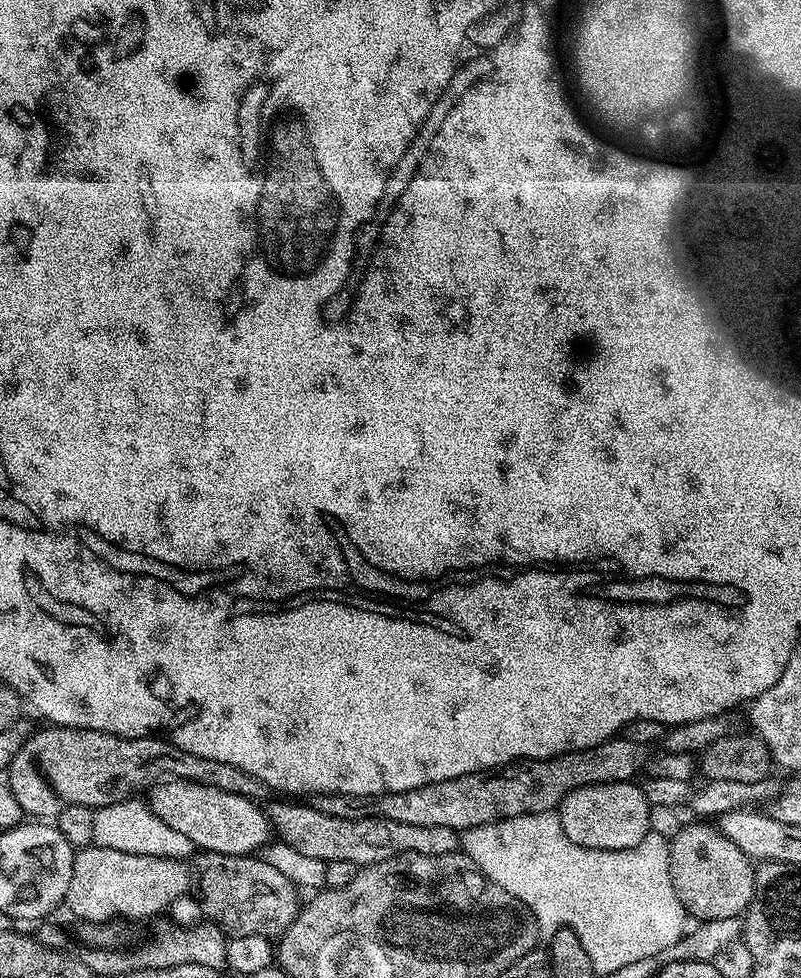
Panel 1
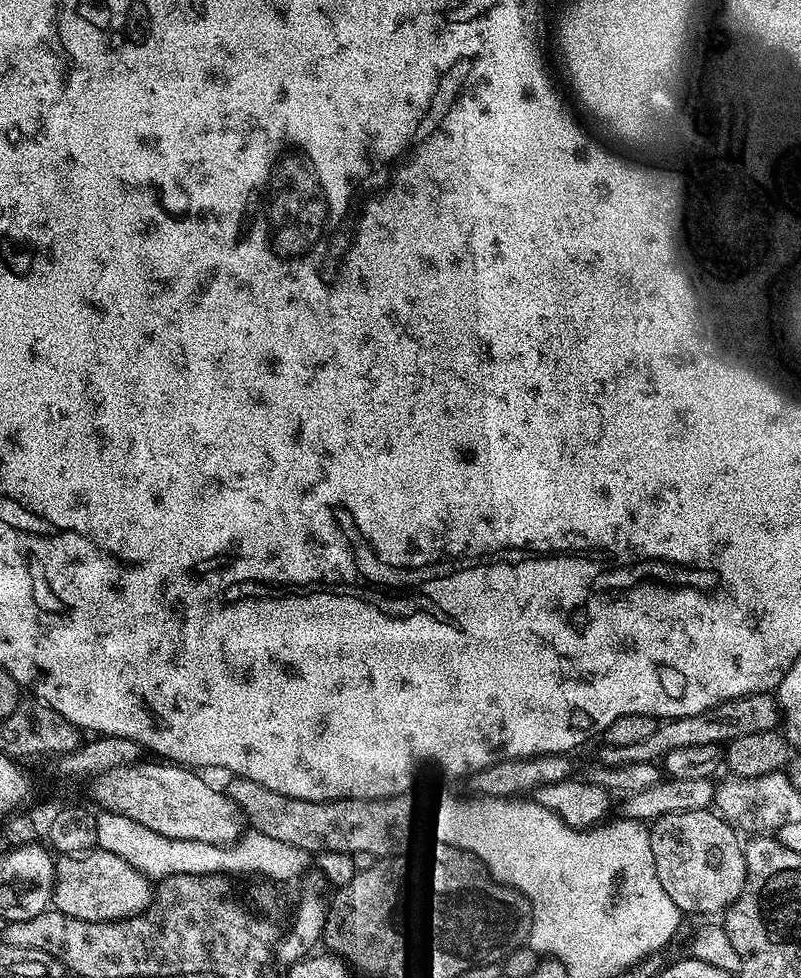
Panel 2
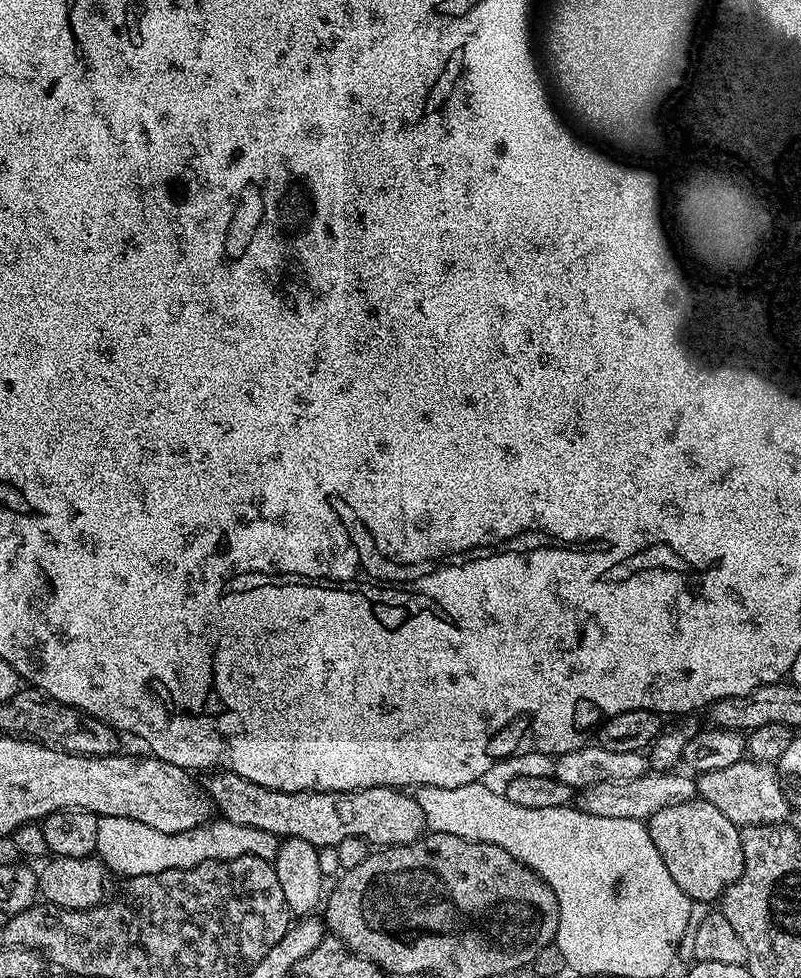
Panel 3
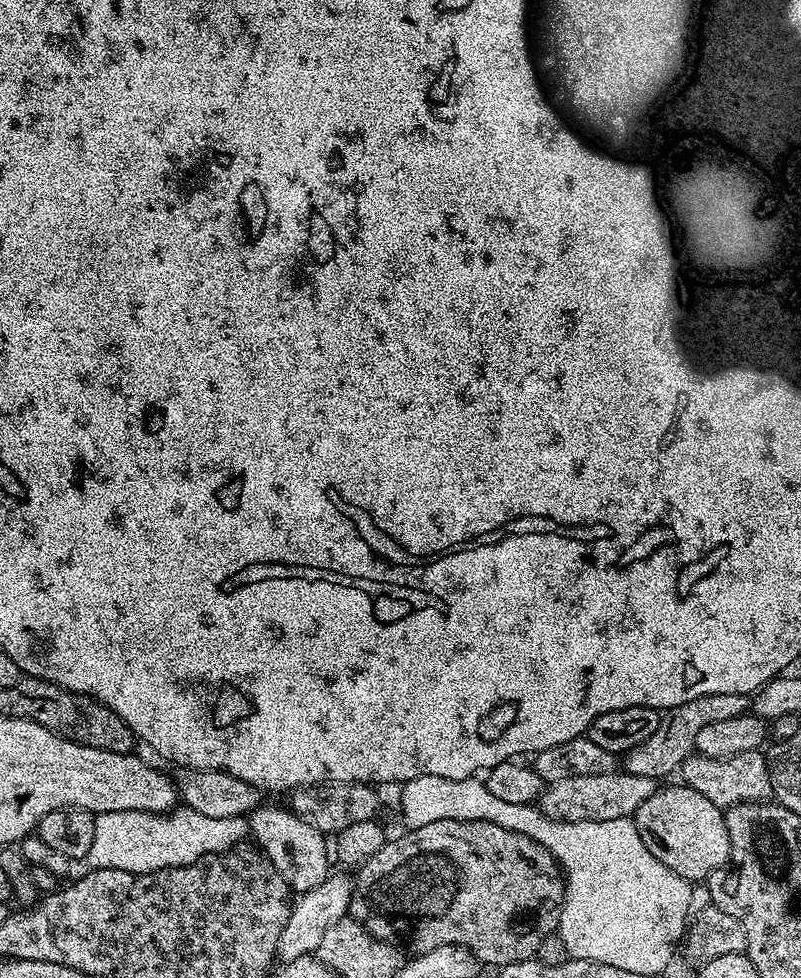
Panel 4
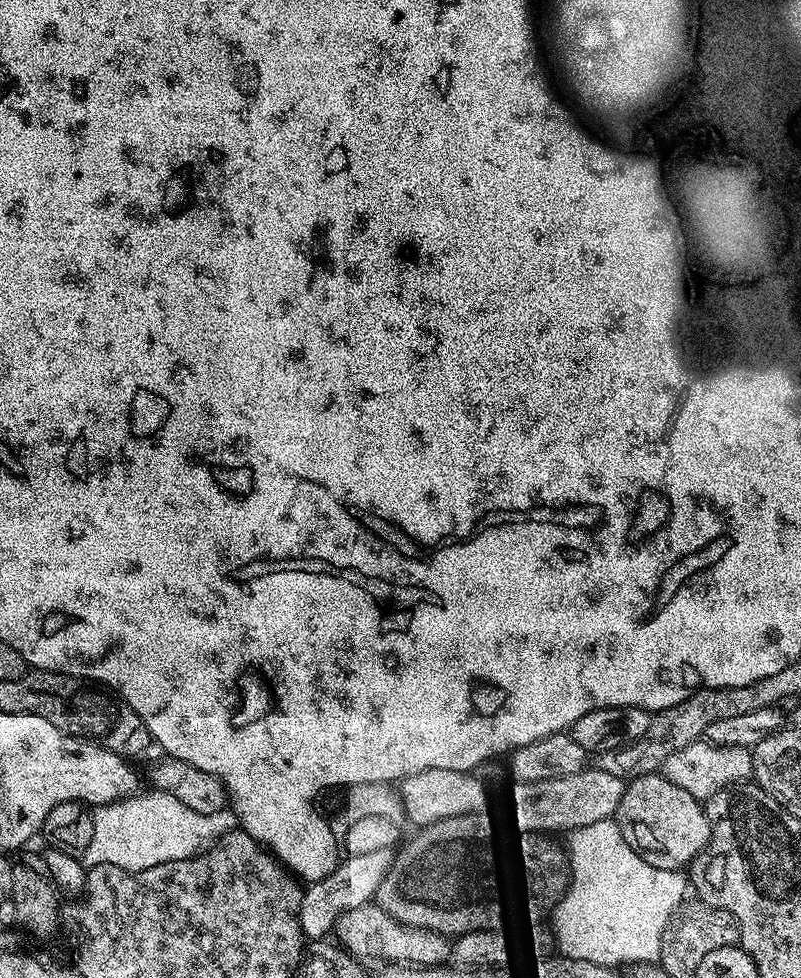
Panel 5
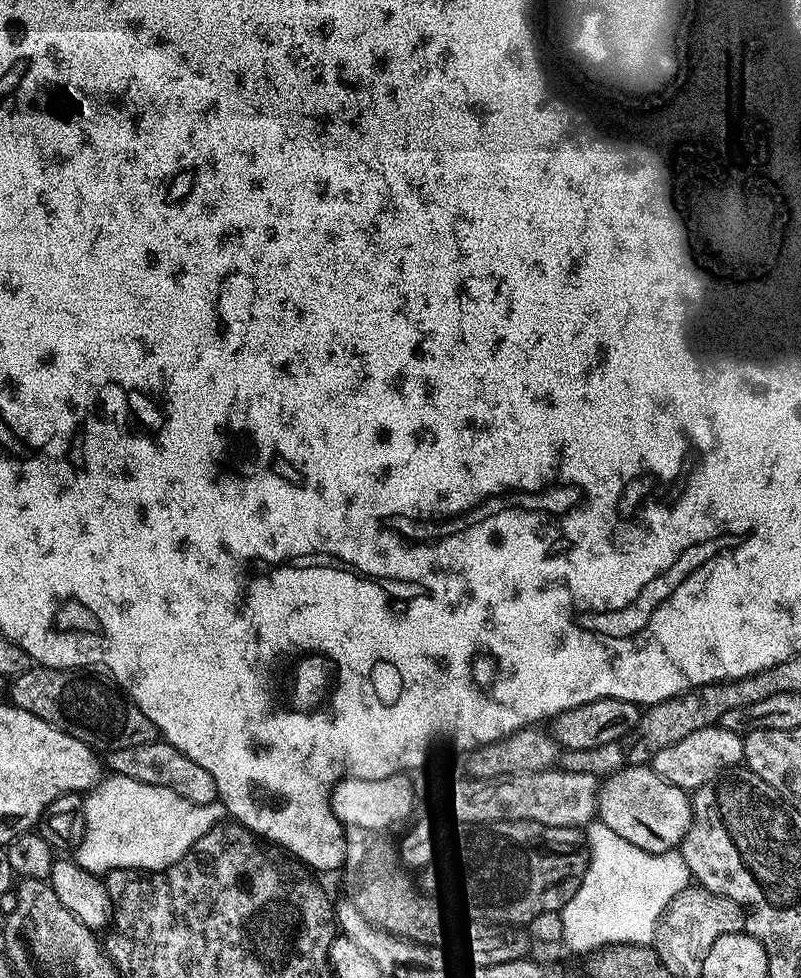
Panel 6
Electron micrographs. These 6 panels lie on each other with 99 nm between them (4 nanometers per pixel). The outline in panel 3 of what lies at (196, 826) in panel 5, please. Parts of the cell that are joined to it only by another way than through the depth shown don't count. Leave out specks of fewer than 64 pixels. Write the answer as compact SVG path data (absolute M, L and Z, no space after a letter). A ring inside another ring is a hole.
M102 816L98 822L98 846L95 855L105 868L113 873L121 872L124 878L193 868L202 862L230 860L240 855L257 855L263 860L276 860L281 841L274 833L258 830L254 826L238 826L223 818L214 820L178 834L162 834L162 830L154 830L154 826L142 826L142 822L134 822L130 818Z

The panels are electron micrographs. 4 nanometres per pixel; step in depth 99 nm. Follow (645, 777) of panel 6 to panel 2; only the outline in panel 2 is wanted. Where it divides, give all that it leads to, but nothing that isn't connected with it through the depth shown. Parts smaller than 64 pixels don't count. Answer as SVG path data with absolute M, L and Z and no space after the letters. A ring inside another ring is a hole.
M703 808L666 814L651 825L650 831L662 886L681 913L723 913L731 908L746 882L744 844L733 825L715 811Z

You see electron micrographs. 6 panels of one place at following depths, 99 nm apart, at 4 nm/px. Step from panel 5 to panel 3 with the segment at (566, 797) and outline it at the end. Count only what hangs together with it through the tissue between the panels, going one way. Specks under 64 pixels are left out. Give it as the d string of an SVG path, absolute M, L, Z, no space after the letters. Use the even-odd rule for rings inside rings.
M673 770L670 772L653 771L647 776L626 782L602 782L598 786L583 789L579 796L579 811L586 815L597 816L598 818L630 818L644 822L653 813L666 806L697 799L698 793L696 781L691 775L680 770Z

